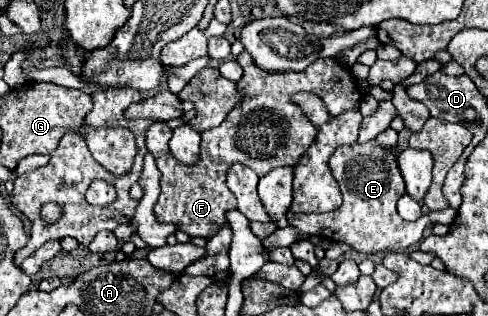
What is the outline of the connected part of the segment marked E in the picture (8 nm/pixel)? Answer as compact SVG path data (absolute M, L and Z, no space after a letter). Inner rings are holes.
M375 140L365 144L341 146L329 158L329 168L335 180L343 186L343 204L325 214L293 214L289 216L289 224L299 228L305 234L321 236L331 242L347 242L357 252L373 254L379 250L407 250L421 242L423 230L429 222L451 224L457 216L457 210L447 208L443 212L431 212L427 218L419 218L415 222L405 222L397 214L397 200L405 194L403 176L397 170L397 154L379 146Z

